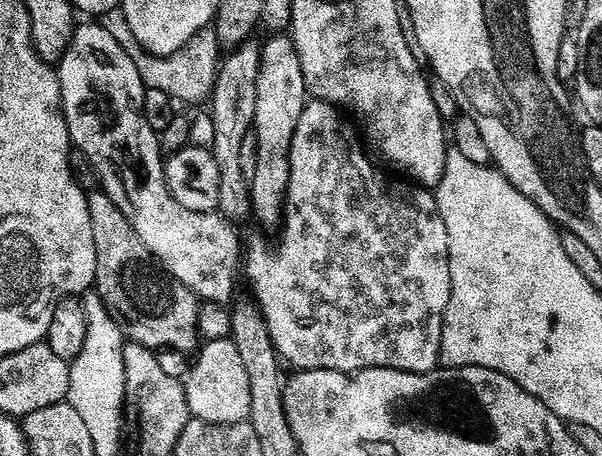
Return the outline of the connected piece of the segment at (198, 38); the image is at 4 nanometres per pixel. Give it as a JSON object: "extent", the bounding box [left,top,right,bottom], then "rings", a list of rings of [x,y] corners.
{"extent":[106,17,222,104],"rings":[[[112,17],[106,23],[108,31],[116,38],[118,45],[126,49],[126,53],[134,61],[138,73],[142,77],[145,88],[149,91],[161,91],[171,97],[177,104],[200,103],[211,100],[212,91],[216,88],[216,78],[222,62],[222,44],[215,30],[200,31],[181,51],[157,59],[149,55],[138,45],[134,33],[130,33],[130,25],[126,25],[123,17]]]}

